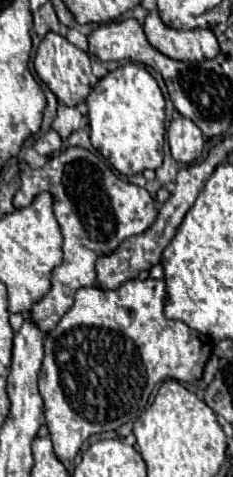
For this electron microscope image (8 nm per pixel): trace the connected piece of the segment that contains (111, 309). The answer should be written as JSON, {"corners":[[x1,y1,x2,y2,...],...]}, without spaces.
{"corners":[[131,279,119,291,103,291,83,287,75,295,73,307,61,317,59,325,45,335,43,363,39,371,39,393,45,403,45,425,53,441,59,461,73,461,81,443,95,433,115,431,121,425,135,421,147,407,147,399,155,383,175,379,181,383,201,383,205,363,213,351,211,341,203,341,199,333,181,321,165,319,163,315,165,281]]}

